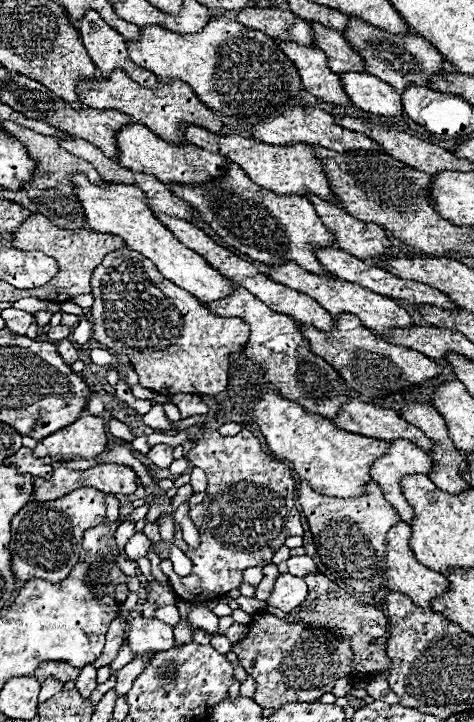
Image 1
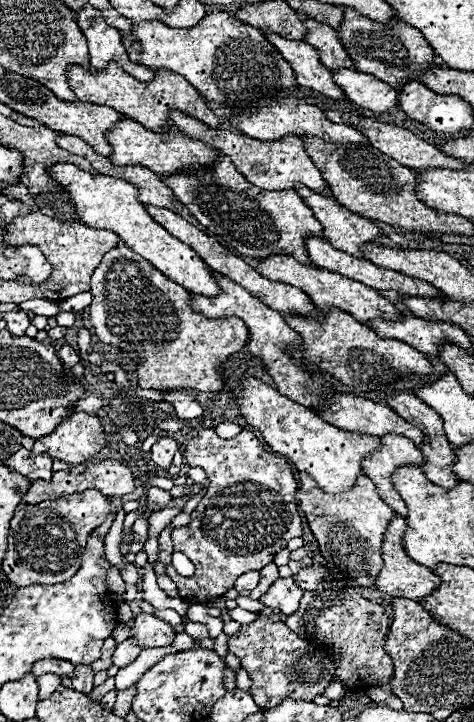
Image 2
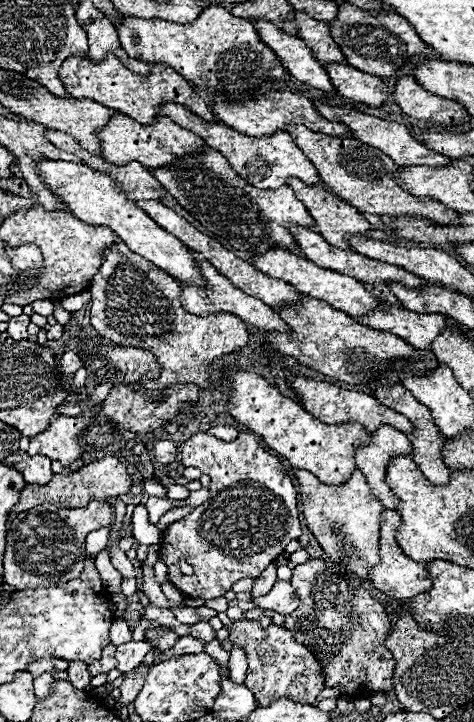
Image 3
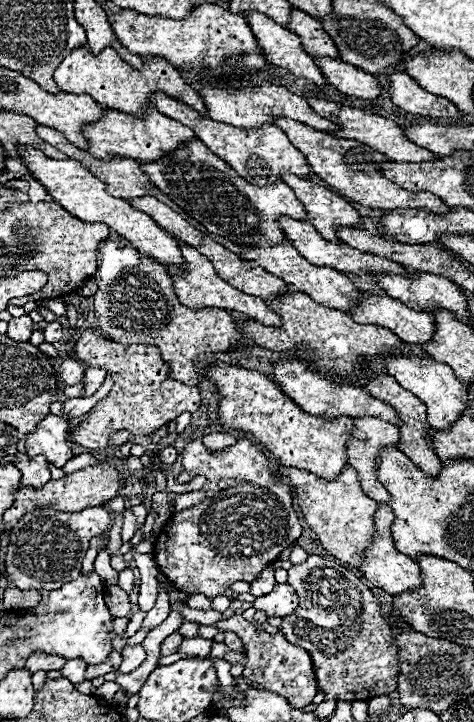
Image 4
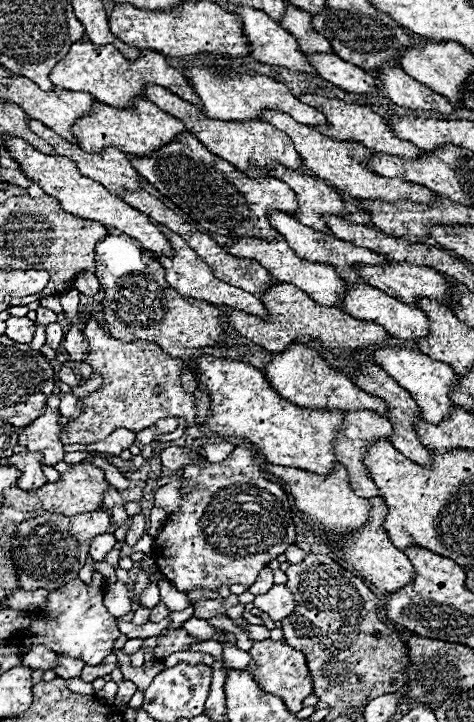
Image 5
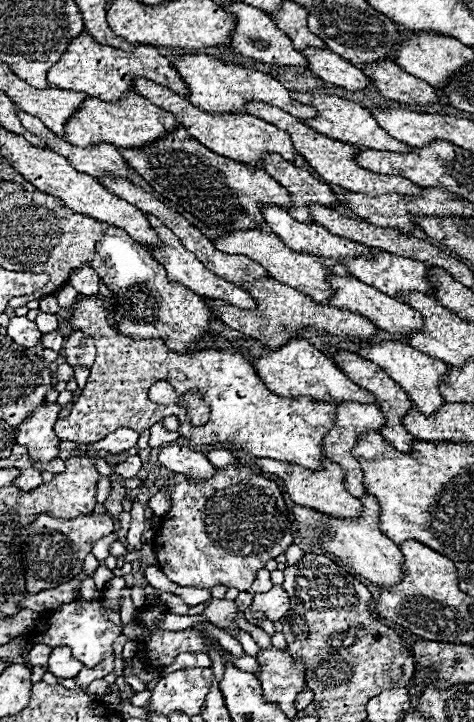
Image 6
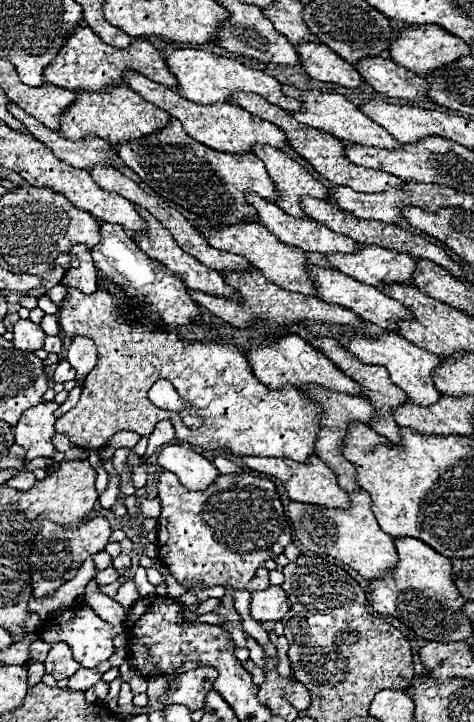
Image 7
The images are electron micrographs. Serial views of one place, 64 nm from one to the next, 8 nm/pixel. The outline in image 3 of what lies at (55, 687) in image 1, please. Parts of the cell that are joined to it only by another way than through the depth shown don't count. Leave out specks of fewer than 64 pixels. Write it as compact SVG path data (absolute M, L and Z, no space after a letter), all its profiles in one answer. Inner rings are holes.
M44 673L38 677L35 677L33 680L33 684L34 684L34 693L36 697L44 698L48 696L48 694L50 693L52 682L54 680L55 679L50 673Z

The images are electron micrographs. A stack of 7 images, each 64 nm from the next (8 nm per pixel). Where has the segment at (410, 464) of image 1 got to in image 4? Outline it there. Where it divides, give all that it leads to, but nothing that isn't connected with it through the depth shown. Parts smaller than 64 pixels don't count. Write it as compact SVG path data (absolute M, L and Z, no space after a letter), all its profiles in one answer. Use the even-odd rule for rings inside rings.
M354 418L354 426L352 426L352 434L346 442L346 462L350 468L356 470L358 478L360 478L360 488L364 490L364 494L368 494L368 498L376 500L376 502L388 502L390 496L384 490L384 486L376 480L376 456L382 452L384 446L392 446L396 448L400 442L400 432L394 424L384 422L380 418Z

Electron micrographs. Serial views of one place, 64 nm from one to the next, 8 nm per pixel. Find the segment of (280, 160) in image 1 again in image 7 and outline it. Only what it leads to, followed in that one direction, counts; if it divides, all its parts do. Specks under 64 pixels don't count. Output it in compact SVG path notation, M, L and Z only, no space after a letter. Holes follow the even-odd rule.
M134 70L124 72L124 82L130 90L140 94L146 102L152 102L154 106L166 110L172 118L178 118L184 126L184 132L190 138L206 144L208 148L214 148L220 152L230 152L230 154L244 154L244 152L250 152L252 144L268 144L278 150L284 150L288 146L286 136L284 136L284 132L280 132L278 126L272 126L270 122L264 122L262 118L256 118L254 114L248 114L246 110L240 110L240 106L236 106L236 104L216 102L212 106L196 106L196 102L188 102L174 90L170 90L162 84L156 84Z

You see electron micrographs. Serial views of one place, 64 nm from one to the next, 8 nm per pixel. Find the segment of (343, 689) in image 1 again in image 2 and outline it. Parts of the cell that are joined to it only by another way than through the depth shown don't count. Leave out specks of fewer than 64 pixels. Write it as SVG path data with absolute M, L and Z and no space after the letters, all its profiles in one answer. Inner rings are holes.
M332 682L332 684L328 684L326 690L322 692L322 696L330 698L330 700L340 700L340 698L344 698L344 694L346 694L346 688L344 688L340 682Z

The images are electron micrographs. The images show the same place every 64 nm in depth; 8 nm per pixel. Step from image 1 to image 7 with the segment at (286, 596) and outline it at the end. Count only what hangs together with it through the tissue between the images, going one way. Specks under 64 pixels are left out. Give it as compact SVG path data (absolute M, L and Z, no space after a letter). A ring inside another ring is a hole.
M270 586L266 590L252 592L250 616L258 622L278 622L286 616L288 602L286 592L280 586Z

